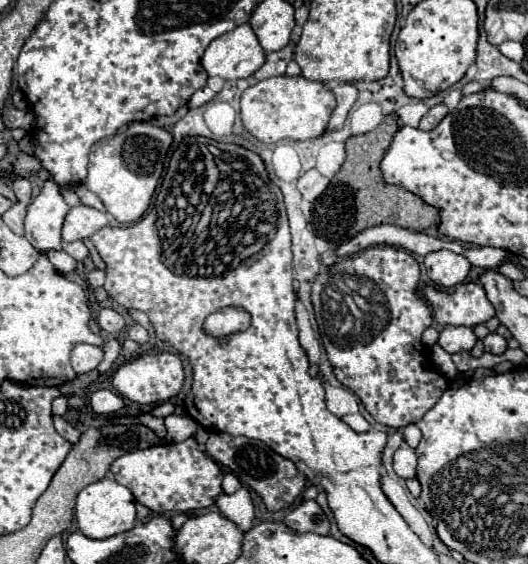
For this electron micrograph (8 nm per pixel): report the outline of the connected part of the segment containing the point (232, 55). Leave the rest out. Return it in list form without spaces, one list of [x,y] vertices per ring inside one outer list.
[[[247,23],[213,39],[201,57],[201,65],[209,77],[223,79],[249,77],[263,63],[265,51],[261,49],[253,29]]]

